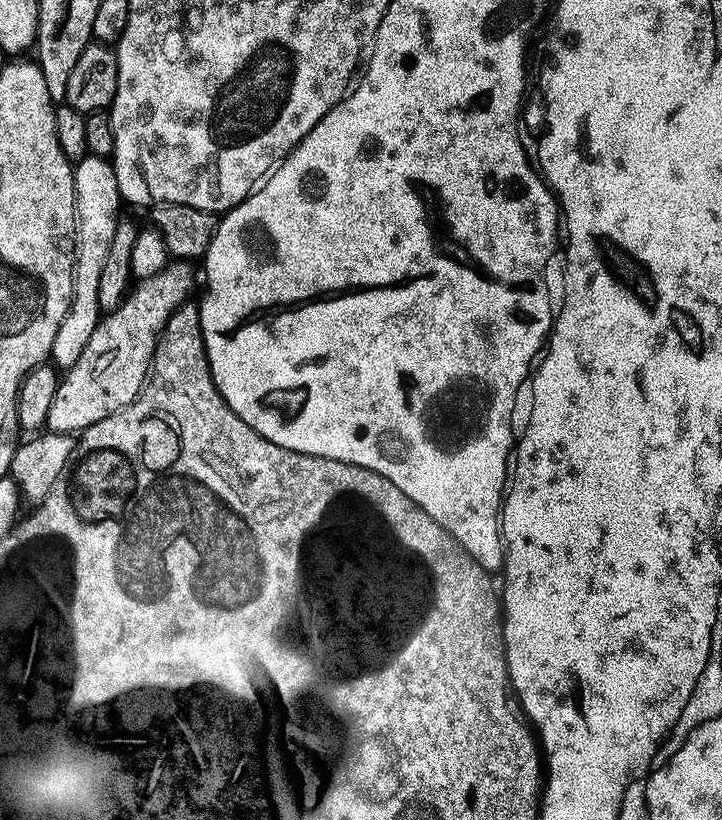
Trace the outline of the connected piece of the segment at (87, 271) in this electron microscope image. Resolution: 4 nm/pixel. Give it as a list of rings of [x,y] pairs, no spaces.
[[[87,155],[75,165],[76,176],[71,177],[76,195],[76,255],[72,267],[72,277],[77,290],[95,290],[102,282],[106,262],[110,262],[110,249],[114,246],[114,234],[122,219],[122,201],[118,174],[111,159]]]

